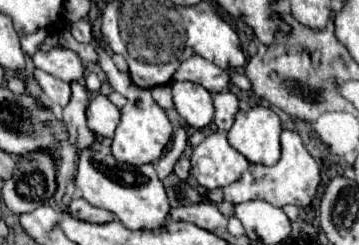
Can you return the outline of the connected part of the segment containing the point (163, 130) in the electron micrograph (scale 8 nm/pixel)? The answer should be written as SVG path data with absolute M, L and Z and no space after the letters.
M97 46L95 50L97 50L97 56L99 56L99 66L107 74L107 80L113 86L113 90L121 92L129 100L121 108L121 122L119 122L119 126L115 130L115 136L113 136L111 154L115 156L115 160L119 160L123 164L131 164L131 166L143 166L143 164L157 162L161 158L161 154L163 154L163 148L171 140L171 134L173 134L171 122L167 120L163 108L151 98L151 90L137 88L129 74L119 72L115 68L115 64L113 64L113 60L111 60L107 50L103 50L101 46Z

